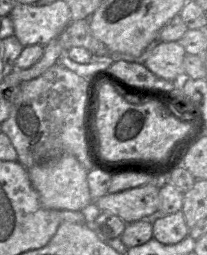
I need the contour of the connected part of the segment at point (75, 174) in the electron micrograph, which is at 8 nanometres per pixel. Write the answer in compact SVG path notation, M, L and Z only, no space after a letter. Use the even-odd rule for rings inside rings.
M73 155L44 161L27 169L33 188L39 195L42 207L55 210L81 211L91 201L87 182L88 171Z

